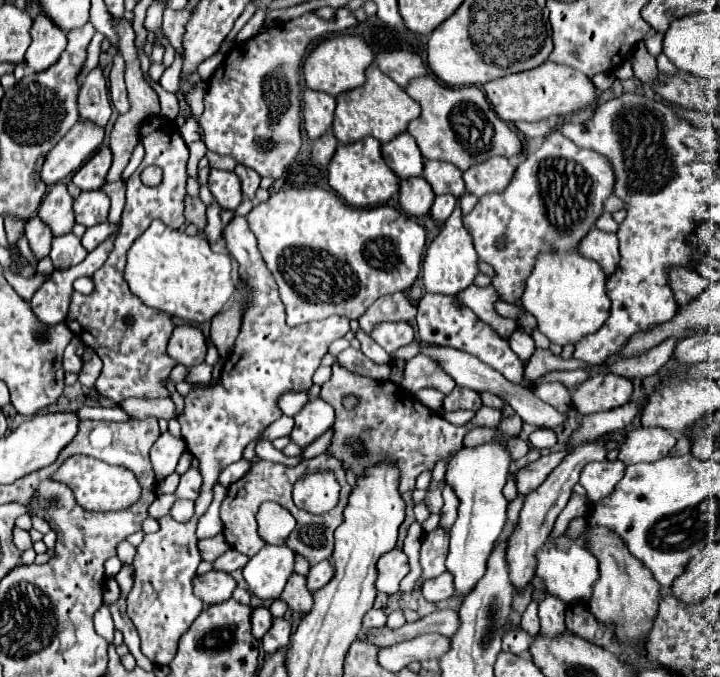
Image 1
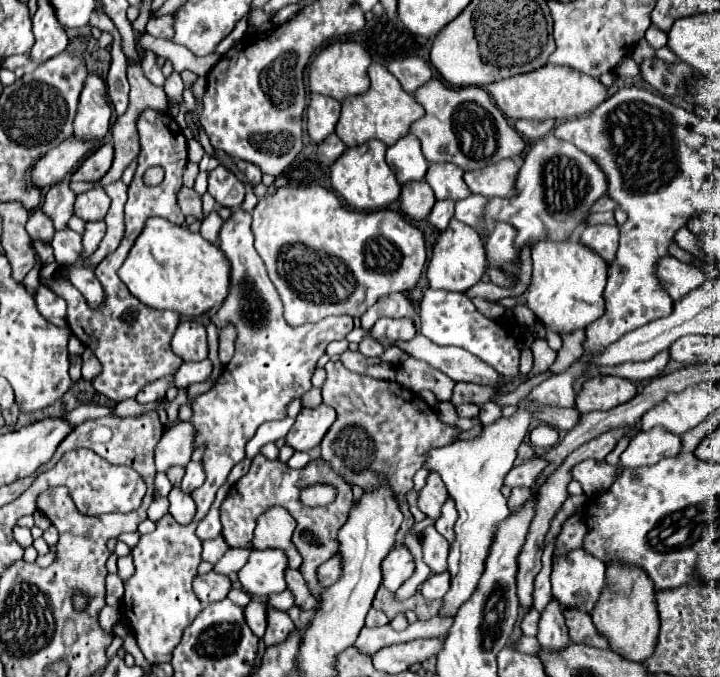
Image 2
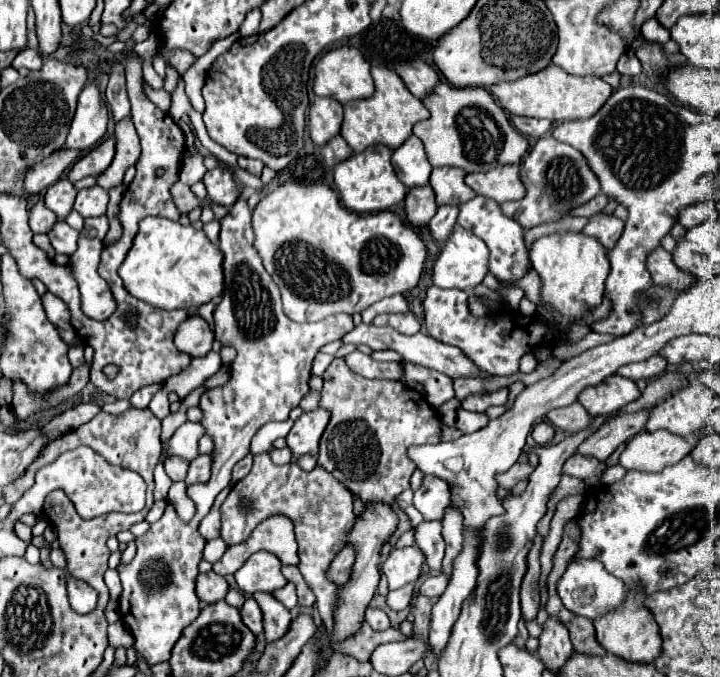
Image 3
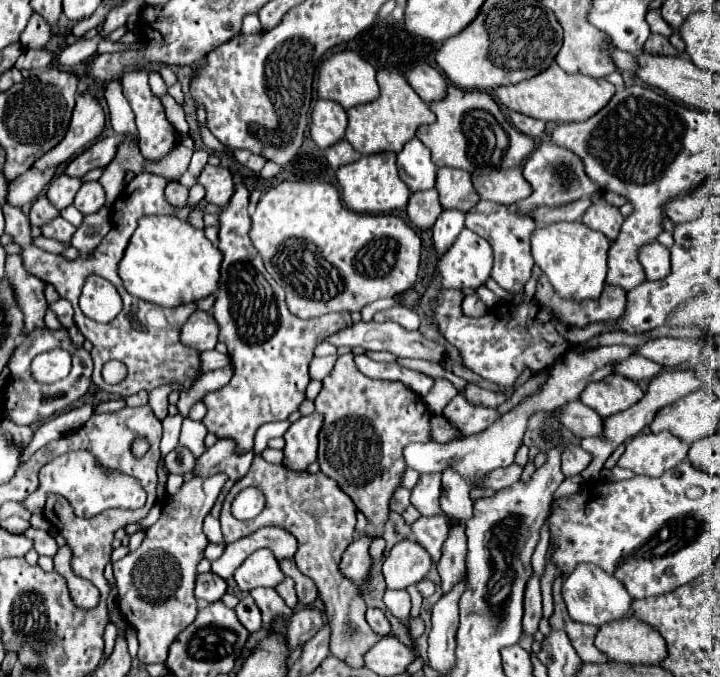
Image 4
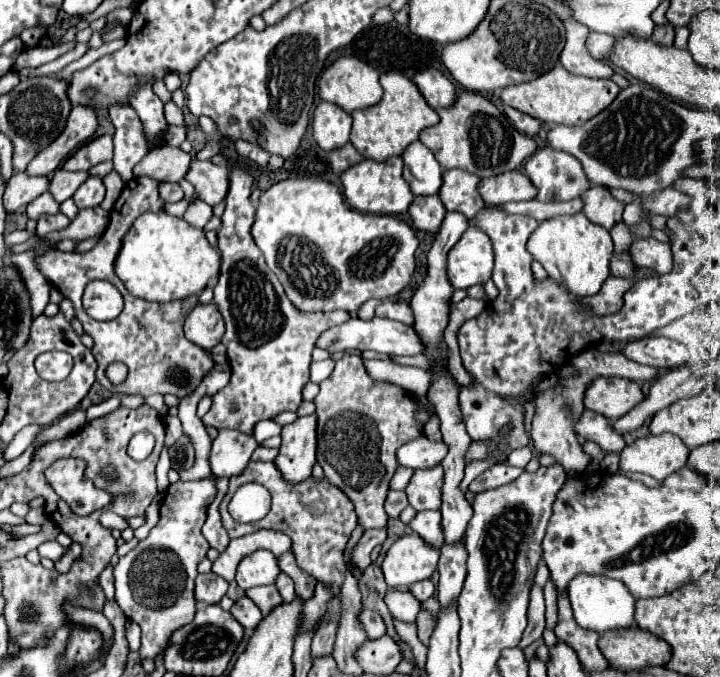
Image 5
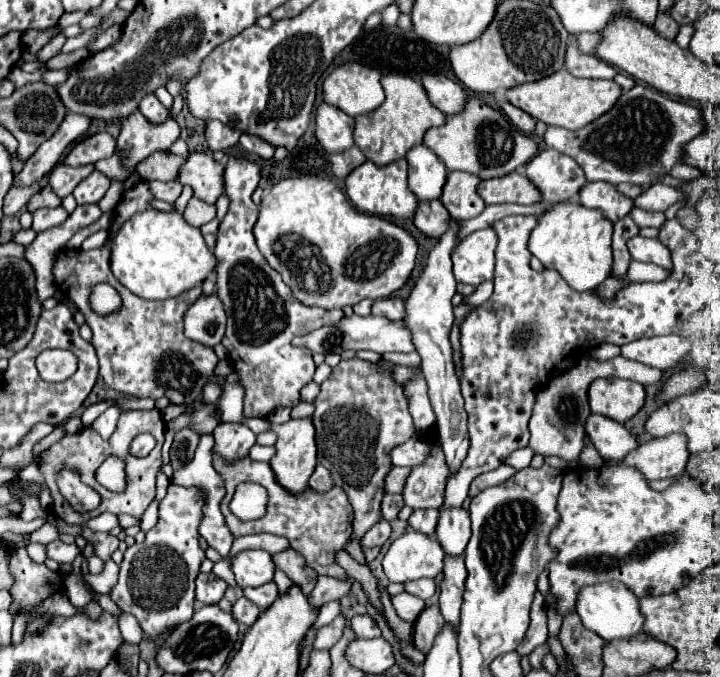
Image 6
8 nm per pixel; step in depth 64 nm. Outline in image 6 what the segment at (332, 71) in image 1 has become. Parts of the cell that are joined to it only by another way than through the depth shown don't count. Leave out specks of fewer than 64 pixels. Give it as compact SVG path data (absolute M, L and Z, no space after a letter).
M342 64L324 80L324 102L334 104L348 116L360 116L358 112L374 112L384 100L384 90L380 86L380 72L362 64Z

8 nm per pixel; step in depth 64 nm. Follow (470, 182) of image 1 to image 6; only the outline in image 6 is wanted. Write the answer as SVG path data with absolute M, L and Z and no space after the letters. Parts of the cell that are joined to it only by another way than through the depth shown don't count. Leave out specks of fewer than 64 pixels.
M518 172L500 178L482 180L478 184L478 194L486 204L504 204L504 202L536 204L538 200L542 200L538 188L534 188L534 184Z

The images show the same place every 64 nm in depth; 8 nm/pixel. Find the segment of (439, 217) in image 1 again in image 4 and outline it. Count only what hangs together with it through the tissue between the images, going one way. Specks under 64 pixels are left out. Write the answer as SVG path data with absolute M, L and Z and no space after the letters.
M444 210L442 216L436 220L432 232L434 232L434 250L436 258L440 258L450 244L454 244L456 236L464 230L464 214L460 210Z

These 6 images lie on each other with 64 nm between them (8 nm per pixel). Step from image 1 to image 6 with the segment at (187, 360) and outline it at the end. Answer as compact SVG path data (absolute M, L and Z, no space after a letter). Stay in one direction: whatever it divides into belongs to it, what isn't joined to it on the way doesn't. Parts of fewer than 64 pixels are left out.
M202 294L184 316L184 334L206 346L222 342L226 332L226 312L216 294Z

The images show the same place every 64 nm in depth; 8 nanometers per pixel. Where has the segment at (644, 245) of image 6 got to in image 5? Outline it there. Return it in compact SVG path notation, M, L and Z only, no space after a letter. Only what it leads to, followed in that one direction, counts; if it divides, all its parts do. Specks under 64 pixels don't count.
M636 238L630 246L630 256L634 264L656 270L660 276L672 270L670 244L658 242L654 238Z

